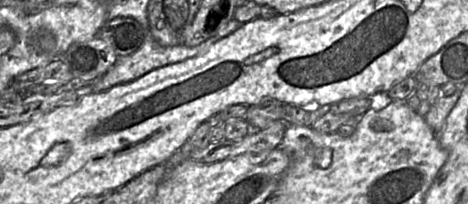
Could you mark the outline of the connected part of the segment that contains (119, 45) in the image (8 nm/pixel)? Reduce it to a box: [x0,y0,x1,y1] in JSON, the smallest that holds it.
[95,17,144,56]

